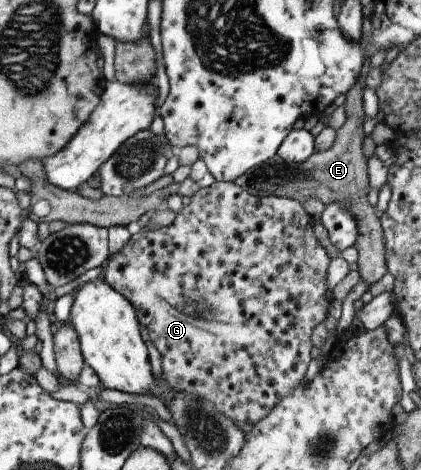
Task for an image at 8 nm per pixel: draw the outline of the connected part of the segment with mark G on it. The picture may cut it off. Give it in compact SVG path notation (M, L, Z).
M213 181L207 187L200 188L189 198L189 204L174 212L174 219L169 226L157 230L140 230L129 237L119 248L119 252L109 257L101 274L107 286L122 294L127 302L134 306L137 322L148 330L149 338L157 349L161 359L162 377L167 384L184 395L197 395L211 401L215 408L230 418L244 434L261 420L275 403L302 382L303 374L311 360L311 331L325 318L327 306L332 298L326 296L324 274L329 256L313 236L313 220L305 212L303 205L295 199L267 195L266 197L244 191L233 181Z

